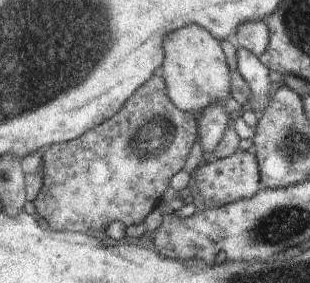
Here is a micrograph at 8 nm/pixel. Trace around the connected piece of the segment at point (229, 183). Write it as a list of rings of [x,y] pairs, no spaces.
[[[237,150],[229,157],[211,159],[206,165],[194,171],[200,195],[207,209],[224,207],[228,203],[248,199],[263,188],[256,157],[248,151]]]

